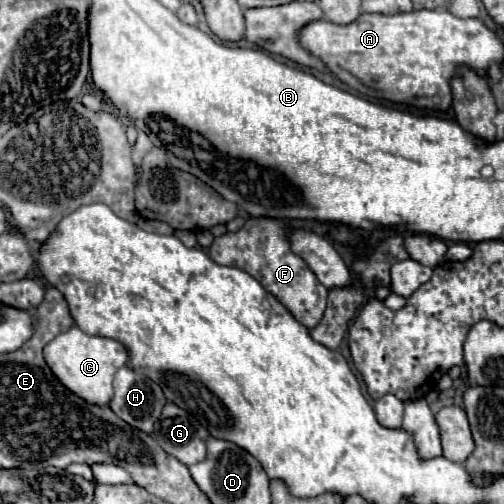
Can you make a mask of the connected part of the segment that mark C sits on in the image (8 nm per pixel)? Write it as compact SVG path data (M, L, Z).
M71 327L45 345L43 357L55 377L71 393L93 405L107 405L113 399L113 375L127 363L127 349L115 339L93 337L83 333L79 327Z

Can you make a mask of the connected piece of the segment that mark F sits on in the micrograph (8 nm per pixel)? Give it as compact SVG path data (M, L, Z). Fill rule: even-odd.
M265 217L247 219L247 223L237 233L215 237L213 245L209 247L209 257L219 265L239 267L245 273L253 275L271 295L275 295L287 307L287 311L303 327L311 329L321 321L327 305L327 297L323 297L325 287L319 285L319 281L313 281L313 271L289 249L287 227L281 221Z

